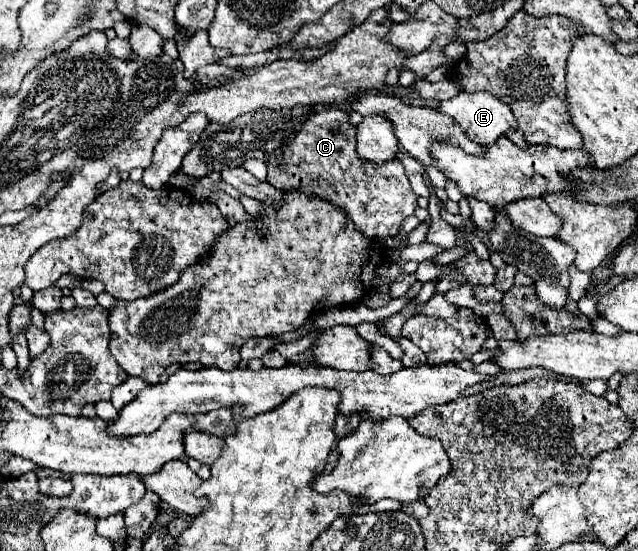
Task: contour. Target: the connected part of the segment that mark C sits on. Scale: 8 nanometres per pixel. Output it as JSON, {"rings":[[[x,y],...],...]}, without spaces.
{"rings":[[[339,109],[313,113],[283,149],[271,153],[267,157],[267,181],[279,191],[301,189],[307,195],[317,193],[329,199],[343,207],[355,227],[369,239],[397,235],[401,221],[417,209],[417,195],[409,185],[401,161],[393,159],[379,167],[363,163],[355,151],[355,127],[349,125],[347,113]]]}

